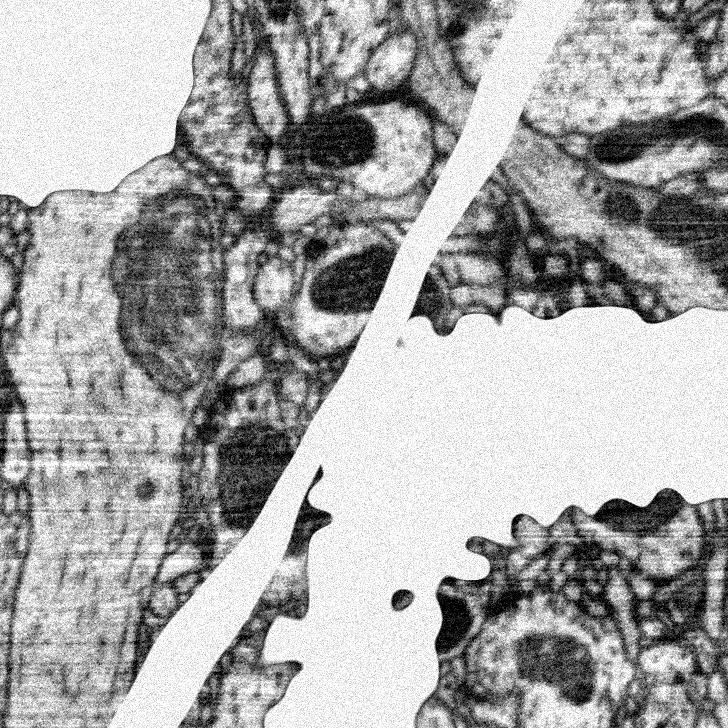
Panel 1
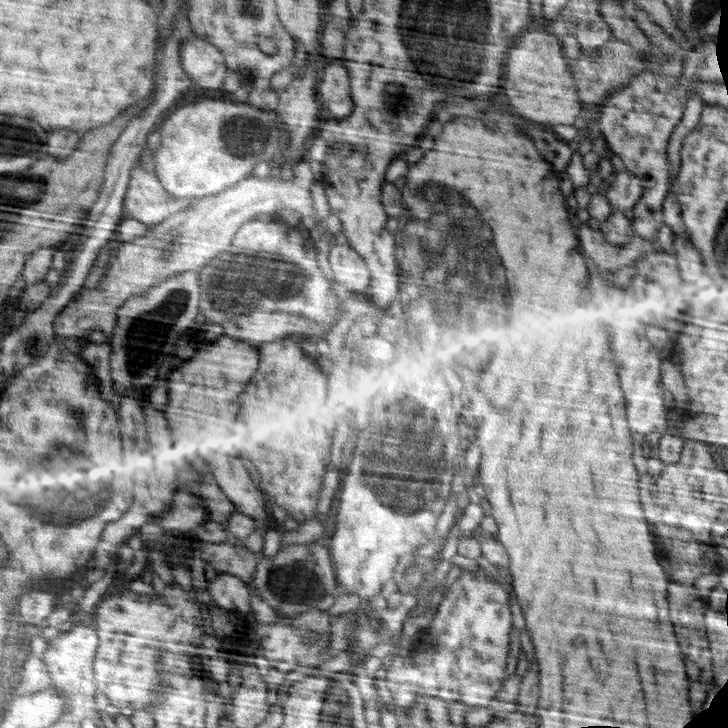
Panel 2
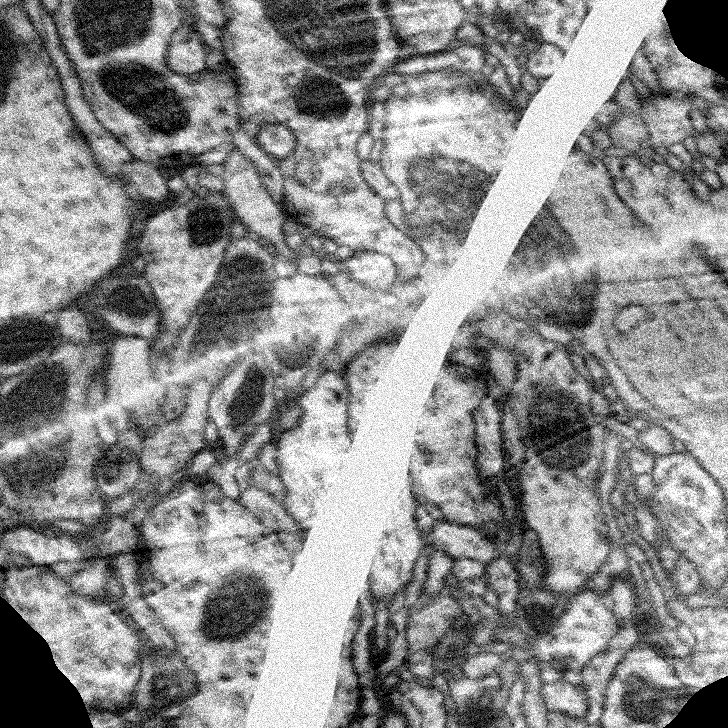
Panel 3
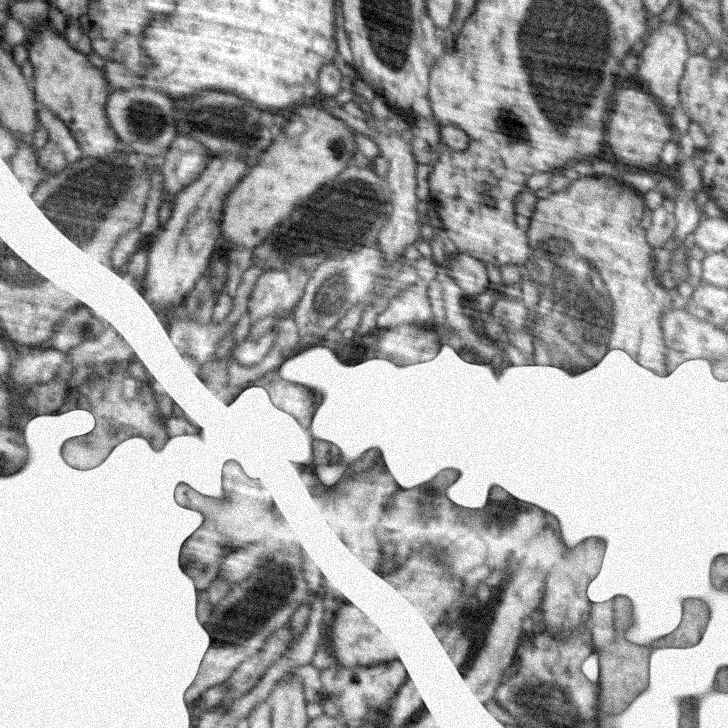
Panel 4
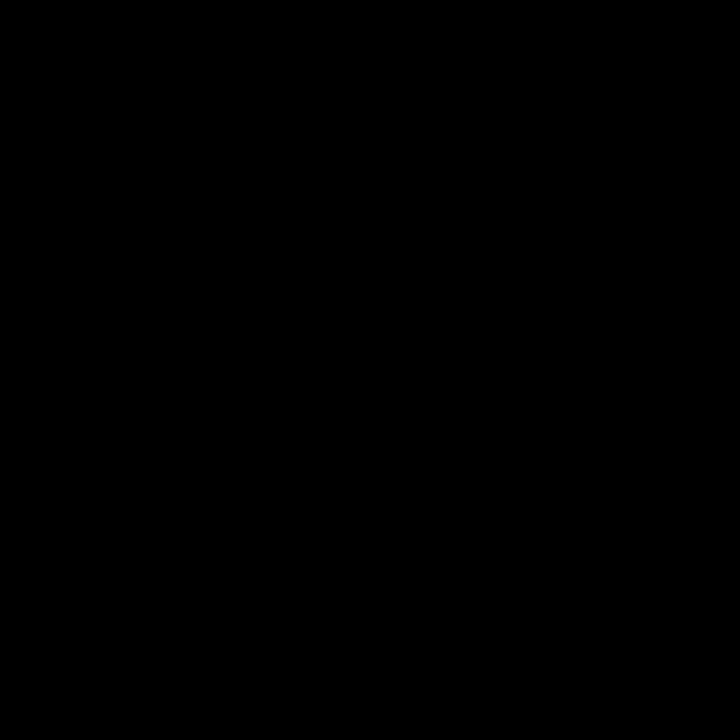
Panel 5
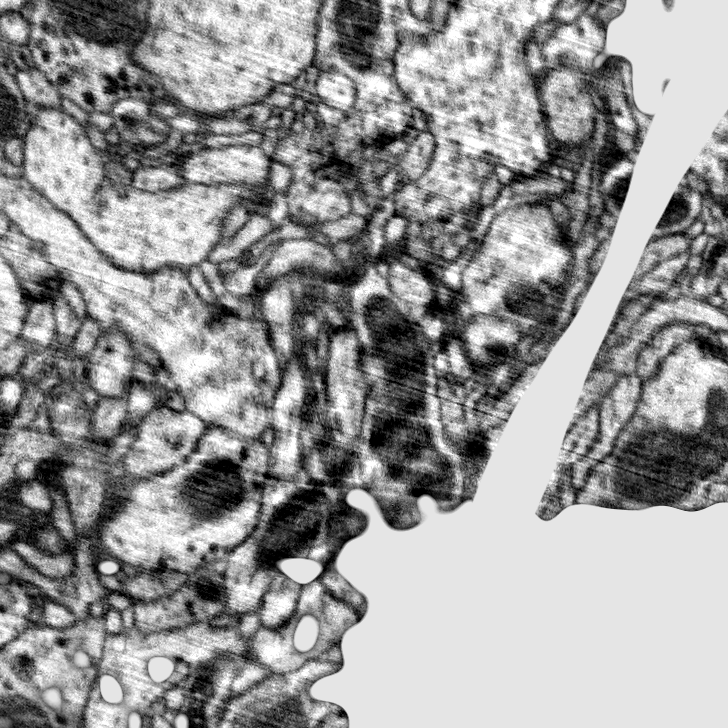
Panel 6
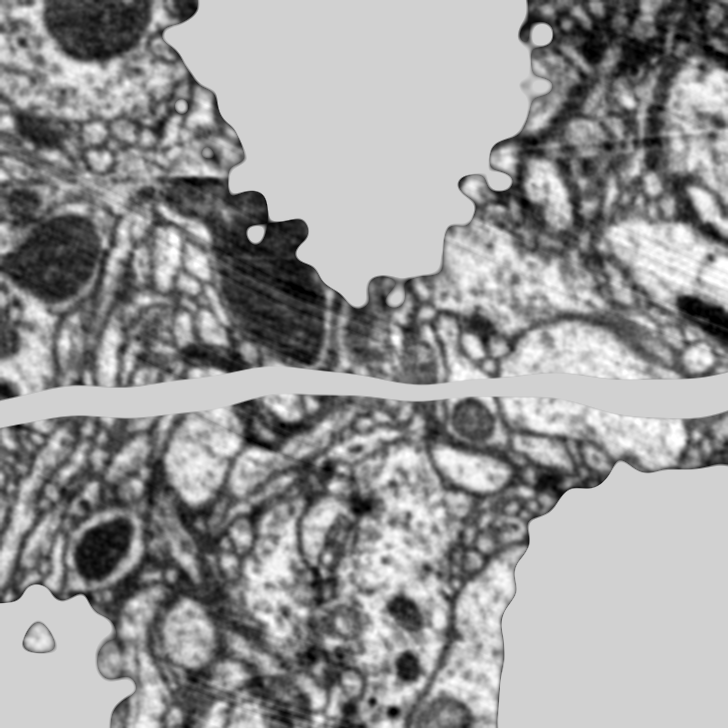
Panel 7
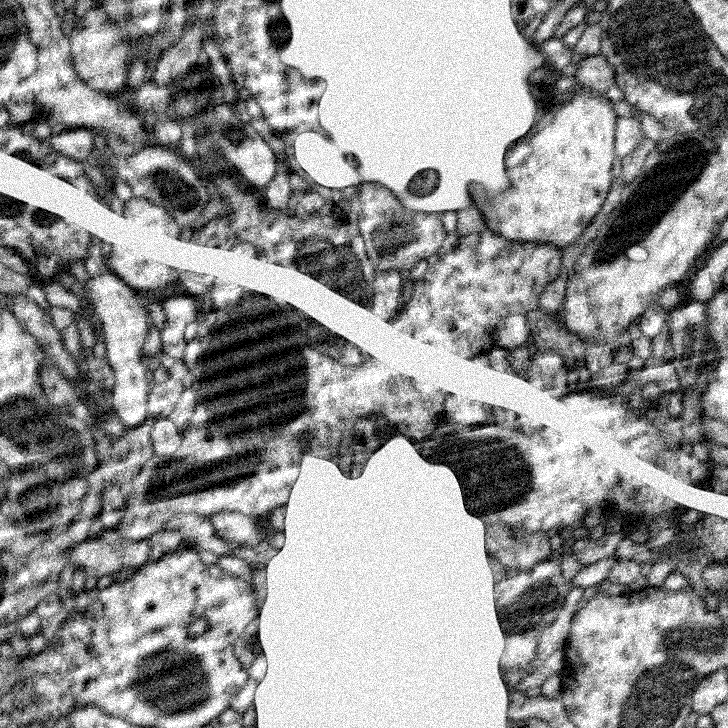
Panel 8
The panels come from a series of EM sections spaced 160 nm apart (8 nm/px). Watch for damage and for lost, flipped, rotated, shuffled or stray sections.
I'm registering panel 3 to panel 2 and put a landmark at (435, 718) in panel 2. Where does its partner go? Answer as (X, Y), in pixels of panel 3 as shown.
(722, 628)

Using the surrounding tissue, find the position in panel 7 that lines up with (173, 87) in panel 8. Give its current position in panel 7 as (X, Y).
(266, 588)

